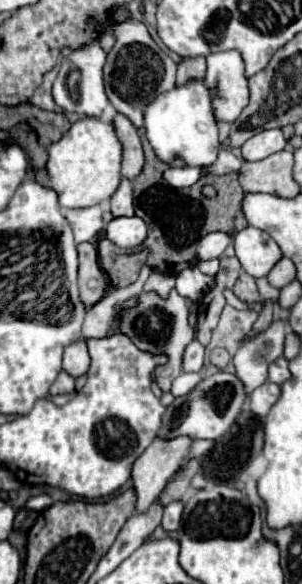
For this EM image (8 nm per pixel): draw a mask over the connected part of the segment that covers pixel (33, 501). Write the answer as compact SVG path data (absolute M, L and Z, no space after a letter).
M40 494L40 496L34 496L34 498L30 498L24 506L26 508L30 508L30 510L36 510L36 512L40 512L40 510L44 510L46 506L50 506L50 502L52 502L52 498L50 496L46 496L46 494Z

